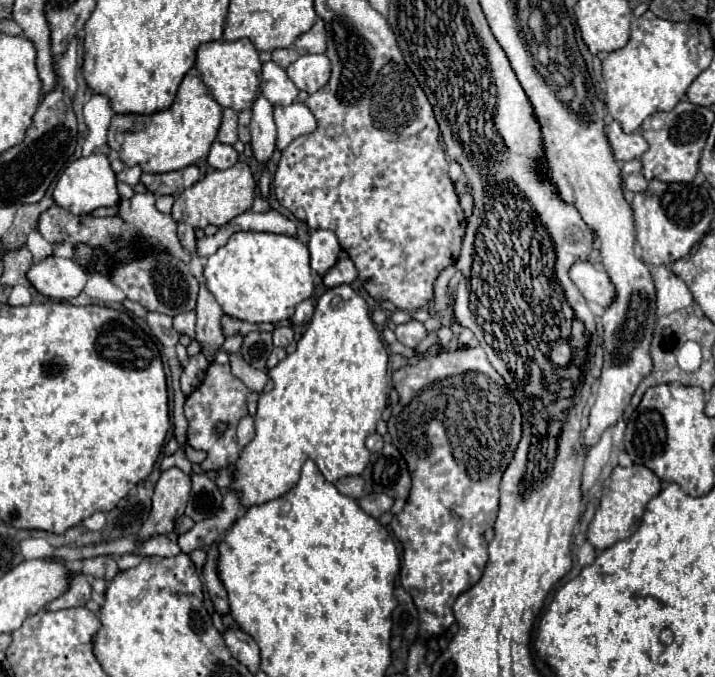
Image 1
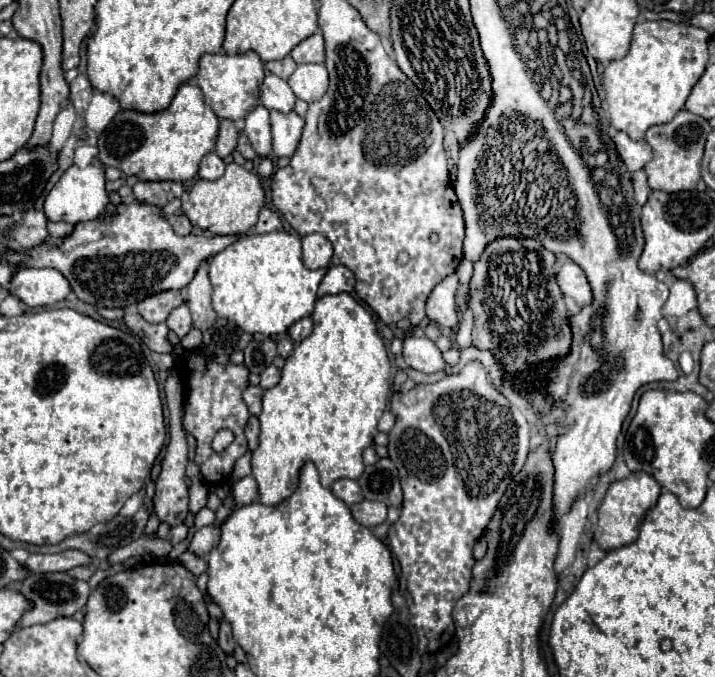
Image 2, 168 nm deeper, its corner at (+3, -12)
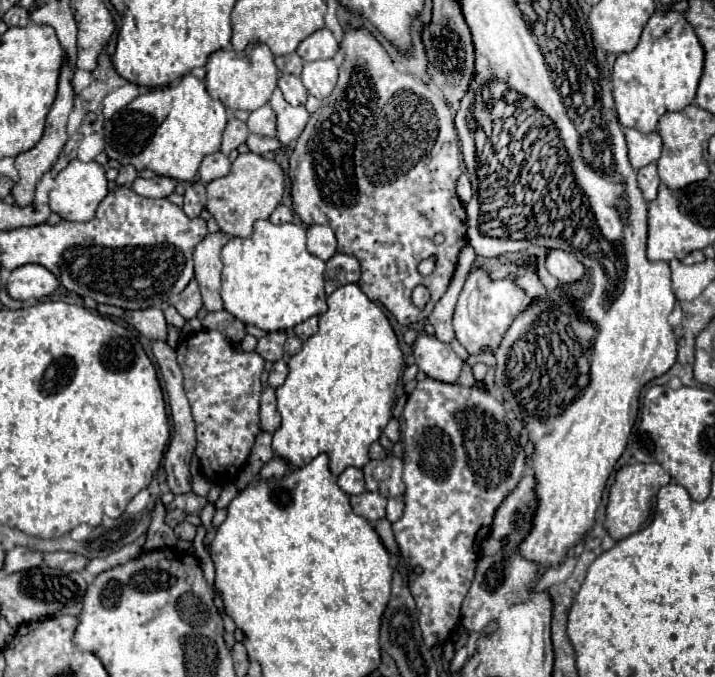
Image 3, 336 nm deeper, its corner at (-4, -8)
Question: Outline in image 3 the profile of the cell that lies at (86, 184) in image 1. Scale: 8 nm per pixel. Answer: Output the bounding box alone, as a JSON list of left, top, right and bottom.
[49,160,107,222]

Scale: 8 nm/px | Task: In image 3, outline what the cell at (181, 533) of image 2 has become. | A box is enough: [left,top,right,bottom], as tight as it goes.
[175,522,195,542]

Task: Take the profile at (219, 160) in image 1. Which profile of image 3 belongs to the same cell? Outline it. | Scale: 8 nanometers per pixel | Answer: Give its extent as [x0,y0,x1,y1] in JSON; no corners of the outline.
[199,152,229,184]

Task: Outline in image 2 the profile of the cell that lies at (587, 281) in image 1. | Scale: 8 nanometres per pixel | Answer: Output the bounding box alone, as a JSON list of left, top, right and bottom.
[556,262,592,306]

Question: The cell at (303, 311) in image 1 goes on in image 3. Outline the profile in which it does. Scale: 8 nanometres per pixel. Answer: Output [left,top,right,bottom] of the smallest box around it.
[293,316,317,342]

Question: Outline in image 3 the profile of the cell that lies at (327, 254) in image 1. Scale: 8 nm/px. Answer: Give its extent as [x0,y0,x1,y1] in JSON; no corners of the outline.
[307,226,337,260]

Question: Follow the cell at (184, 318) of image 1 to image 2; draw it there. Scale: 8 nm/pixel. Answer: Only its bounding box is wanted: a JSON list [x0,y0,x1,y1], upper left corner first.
[166,304,192,338]

